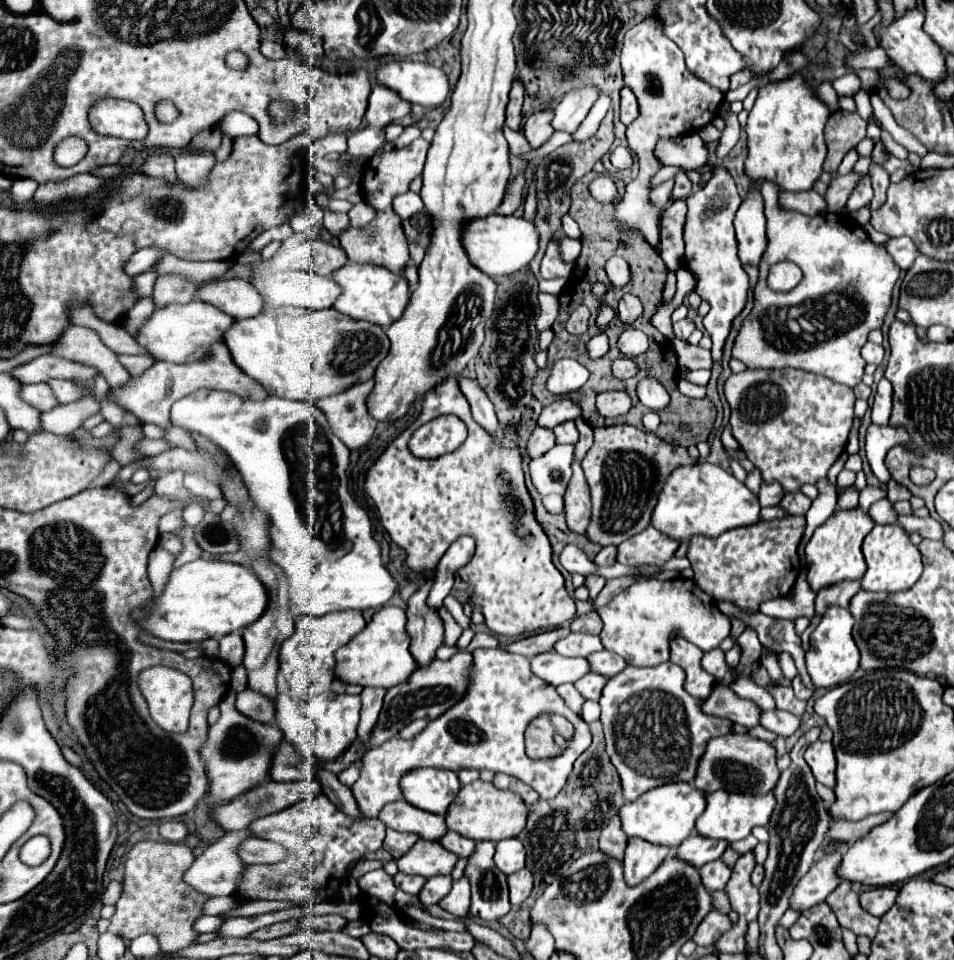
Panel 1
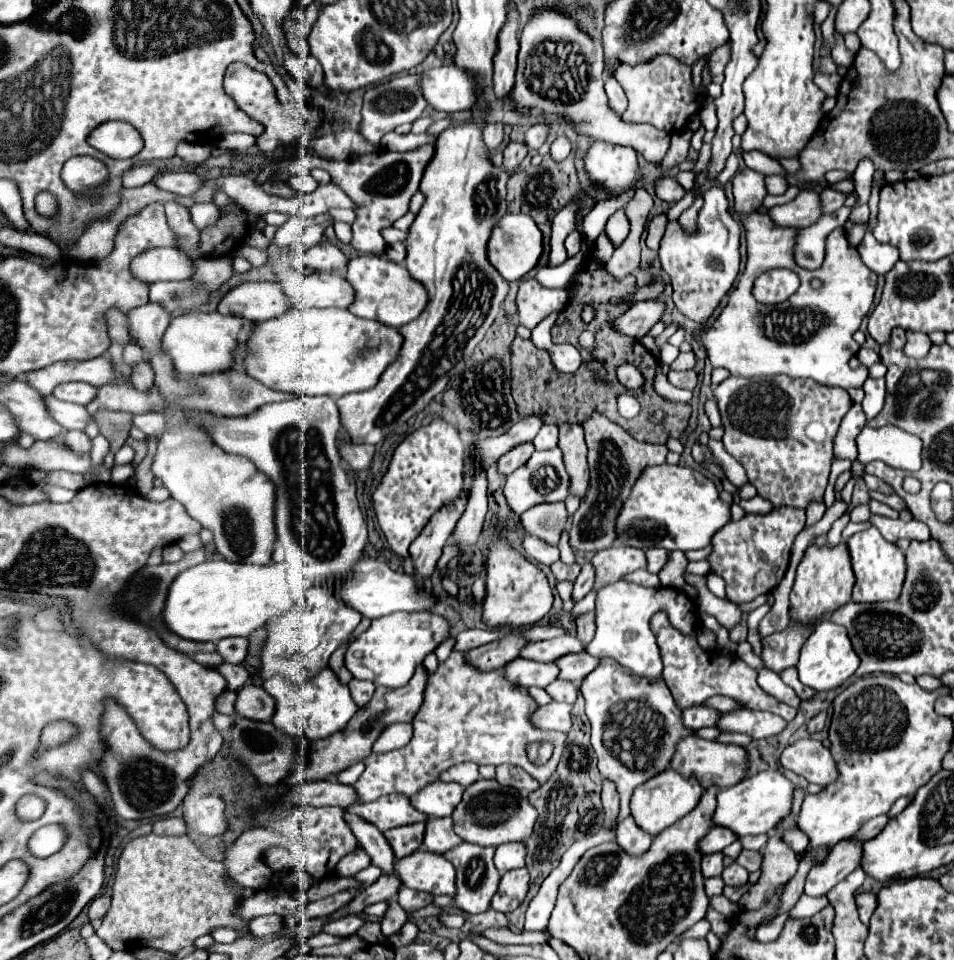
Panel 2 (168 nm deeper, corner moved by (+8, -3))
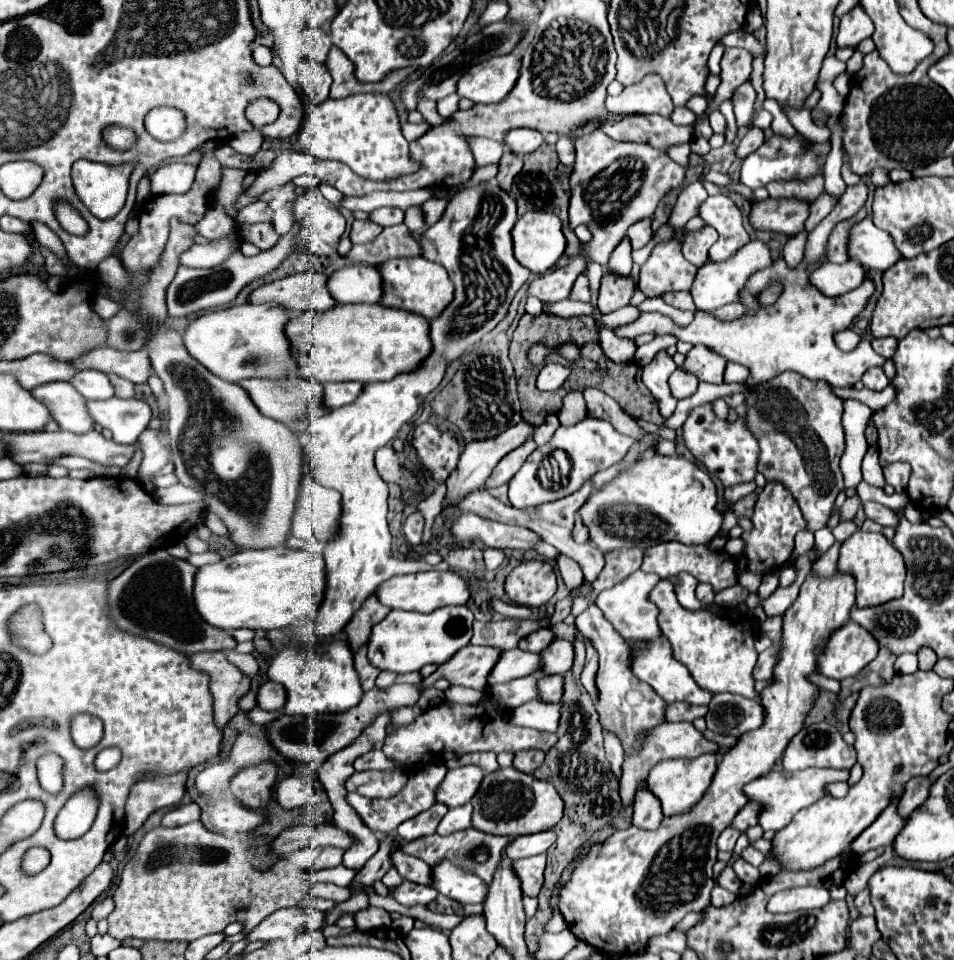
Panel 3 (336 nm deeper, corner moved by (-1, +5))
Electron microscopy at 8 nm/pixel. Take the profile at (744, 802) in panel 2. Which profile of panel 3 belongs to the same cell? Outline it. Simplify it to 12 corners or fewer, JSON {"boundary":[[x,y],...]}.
{"boundary":[[773,770],[745,786],[763,830],[781,830],[849,770]]}

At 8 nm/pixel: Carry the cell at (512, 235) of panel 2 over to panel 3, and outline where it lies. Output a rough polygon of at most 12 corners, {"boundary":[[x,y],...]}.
{"boundary":[[523,214],[513,228],[515,258],[539,276],[567,246],[561,220]]}

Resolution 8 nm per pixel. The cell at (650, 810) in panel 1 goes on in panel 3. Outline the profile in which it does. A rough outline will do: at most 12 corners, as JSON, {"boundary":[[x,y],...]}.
{"boundary":[[717,754],[663,760],[647,788],[665,816],[687,812],[703,798]]}

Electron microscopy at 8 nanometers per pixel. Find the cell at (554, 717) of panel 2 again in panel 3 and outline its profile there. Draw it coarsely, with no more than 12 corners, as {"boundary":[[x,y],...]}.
{"boundary":[[531,700],[515,708],[513,724],[555,732],[559,704]]}

